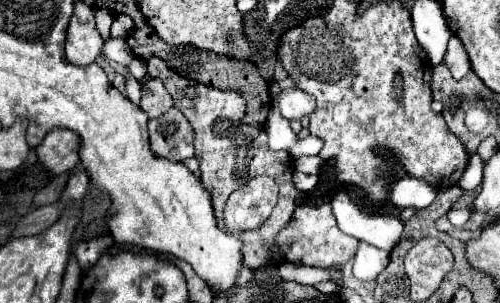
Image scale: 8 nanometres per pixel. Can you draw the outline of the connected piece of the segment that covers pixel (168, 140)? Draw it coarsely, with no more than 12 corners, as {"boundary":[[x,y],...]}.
{"boundary":[[177,108],[149,120],[153,154],[193,156],[193,128]]}

